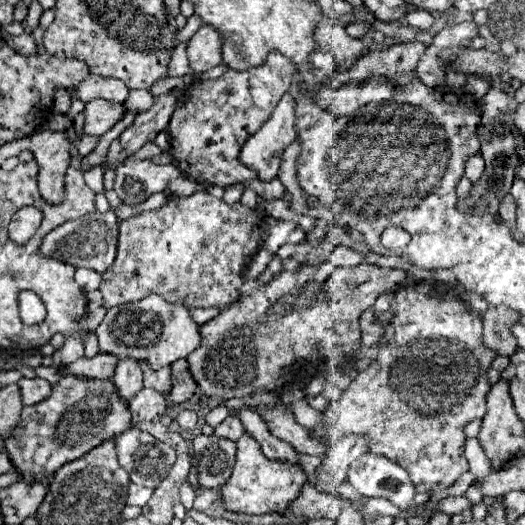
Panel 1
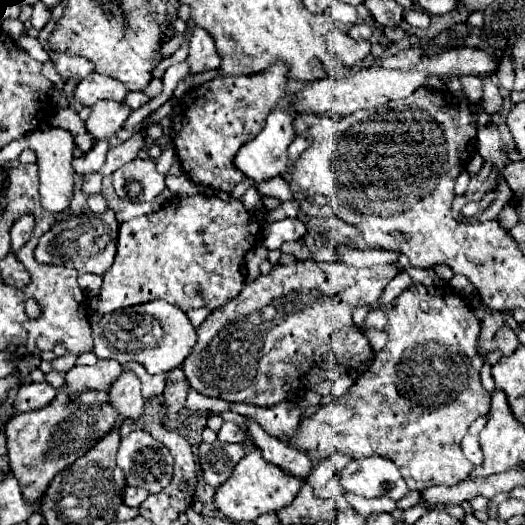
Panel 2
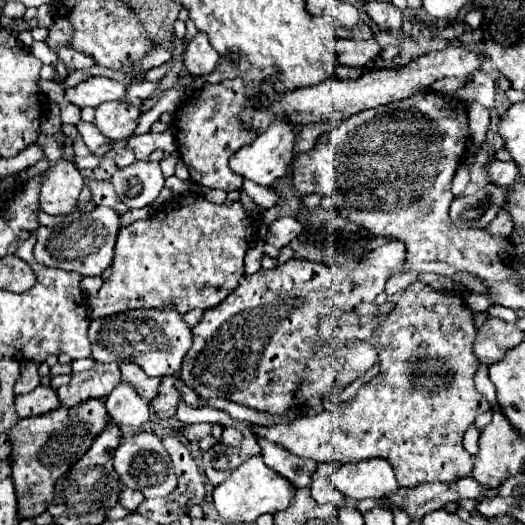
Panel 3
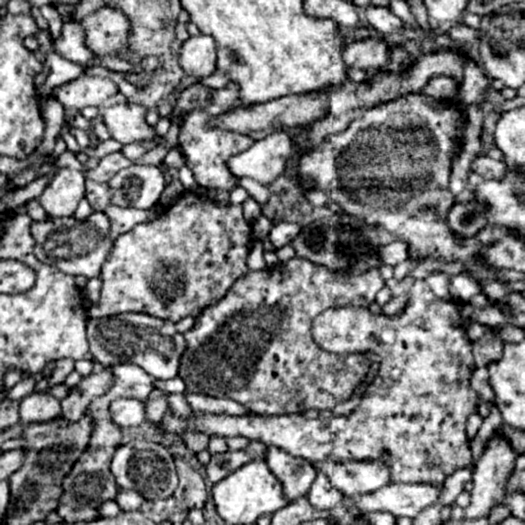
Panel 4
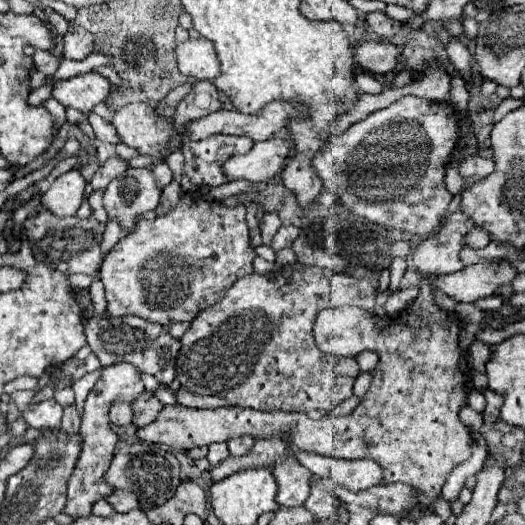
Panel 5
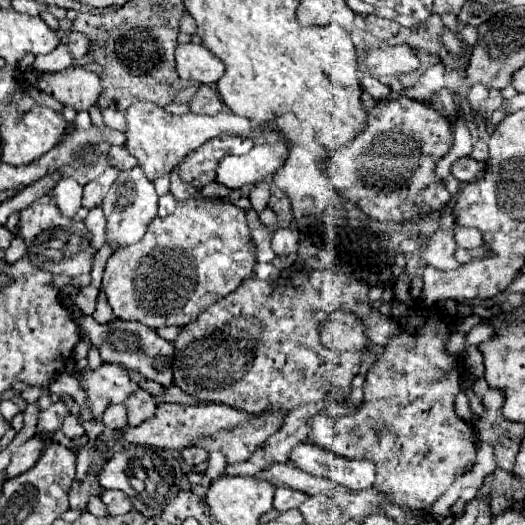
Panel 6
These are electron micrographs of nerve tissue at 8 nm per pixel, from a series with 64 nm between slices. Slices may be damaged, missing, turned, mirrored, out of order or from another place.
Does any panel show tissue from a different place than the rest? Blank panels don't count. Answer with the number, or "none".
none

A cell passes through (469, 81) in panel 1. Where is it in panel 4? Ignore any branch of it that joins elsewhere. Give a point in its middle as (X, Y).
(440, 86)

